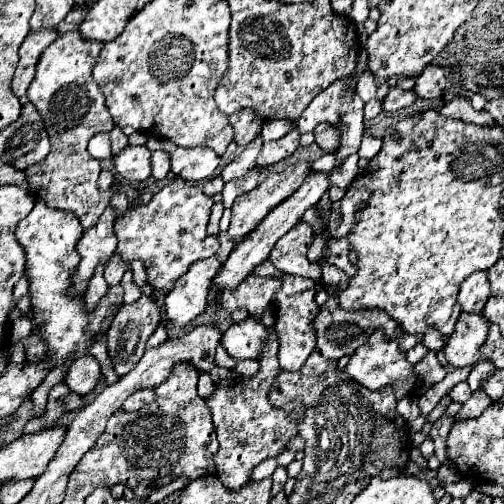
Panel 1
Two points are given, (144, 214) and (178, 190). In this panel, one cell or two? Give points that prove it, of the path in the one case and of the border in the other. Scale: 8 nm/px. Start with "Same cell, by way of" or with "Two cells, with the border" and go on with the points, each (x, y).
Same cell, by way of (161, 198)

